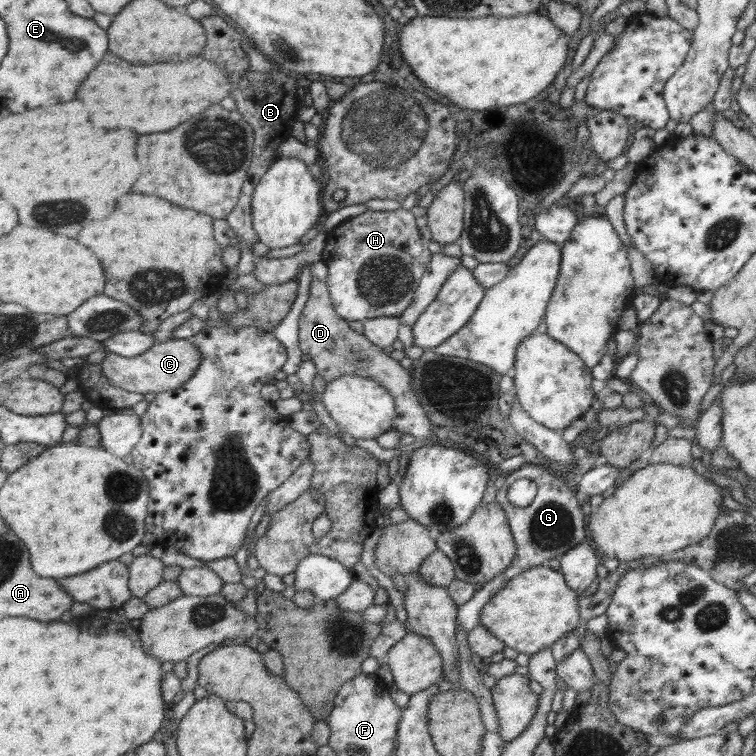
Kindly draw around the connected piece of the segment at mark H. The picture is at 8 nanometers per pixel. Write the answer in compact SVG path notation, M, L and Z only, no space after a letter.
M403 208L388 211L374 211L367 209L367 211L356 217L342 221L336 227L326 232L326 246L322 252L322 262L324 262L324 264L328 267L328 278L326 278L326 284L328 285L328 291L332 298L332 305L334 305L334 309L336 309L336 313L347 321L364 321L370 318L378 318L379 316L400 318L404 309L406 309L408 304L410 304L410 302L414 299L420 278L422 278L424 269L426 269L430 260L431 253L418 231L416 216L414 216L410 210Z

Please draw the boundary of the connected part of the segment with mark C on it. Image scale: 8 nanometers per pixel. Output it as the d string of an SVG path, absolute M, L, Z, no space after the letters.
M173 338L166 342L155 342L150 350L132 358L107 352L103 361L98 365L102 367L102 373L108 377L110 384L145 395L161 393L183 385L196 372L196 368L200 366L200 360L202 360L202 353L194 343L188 339Z

